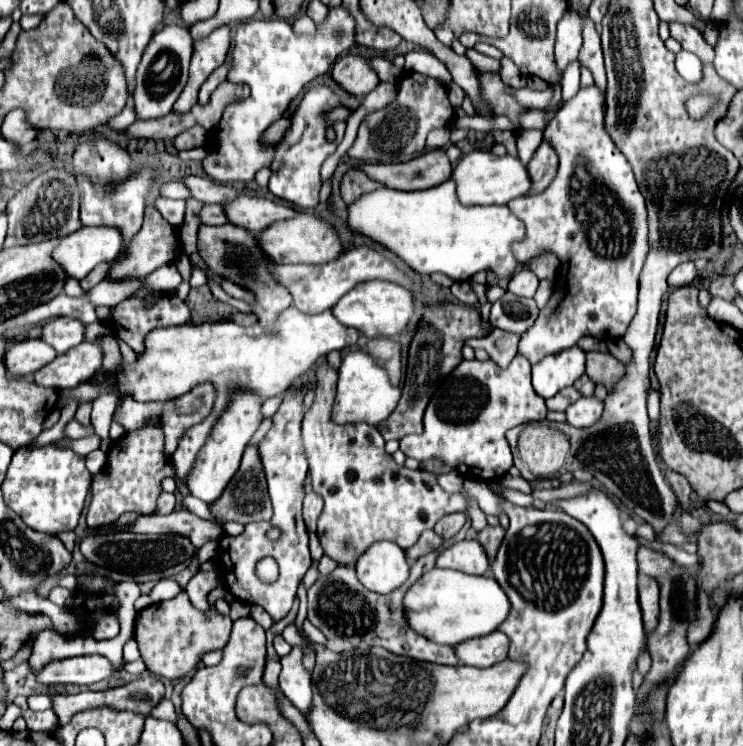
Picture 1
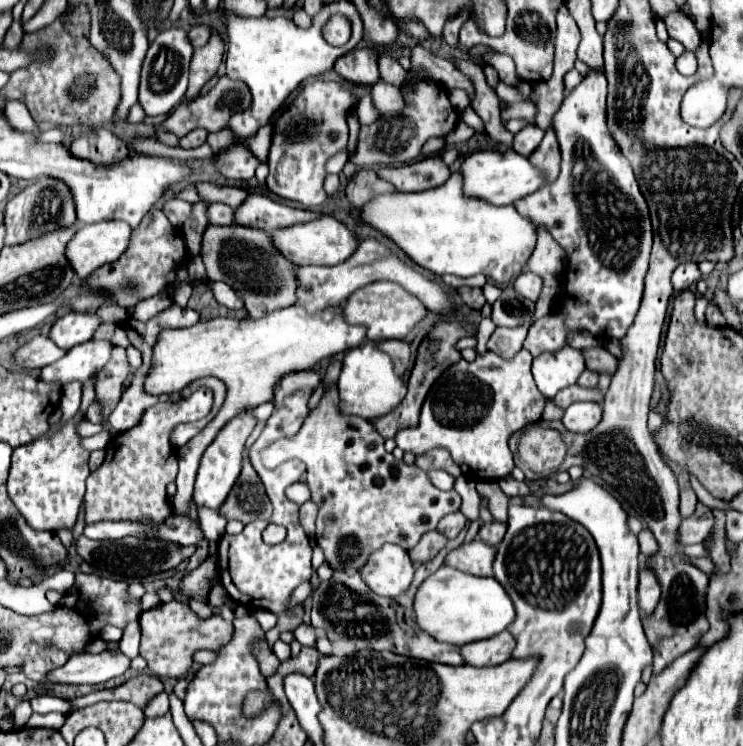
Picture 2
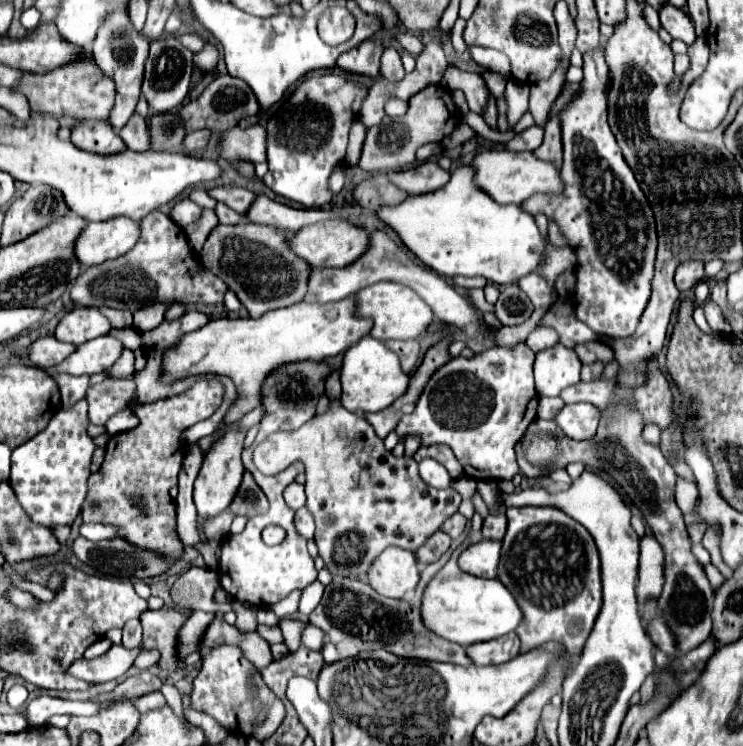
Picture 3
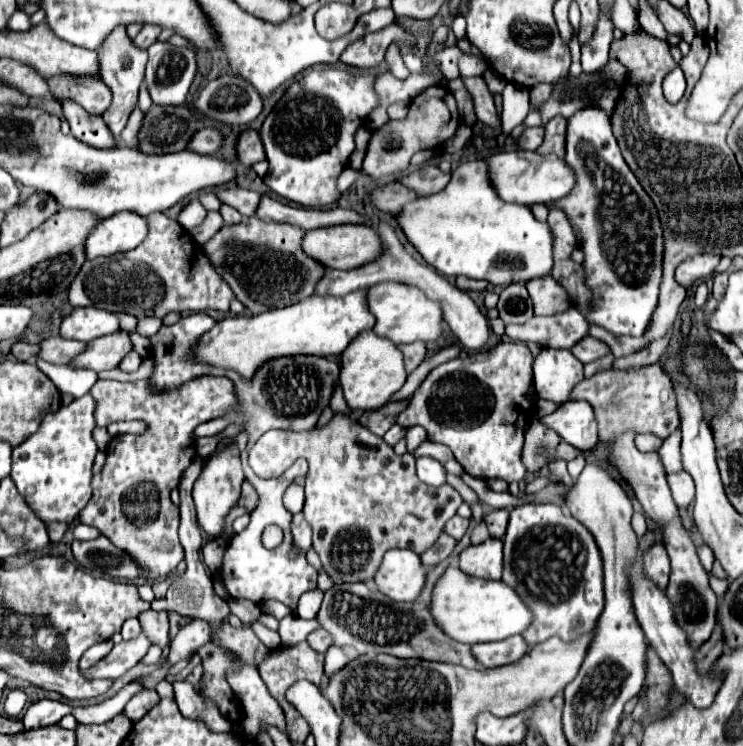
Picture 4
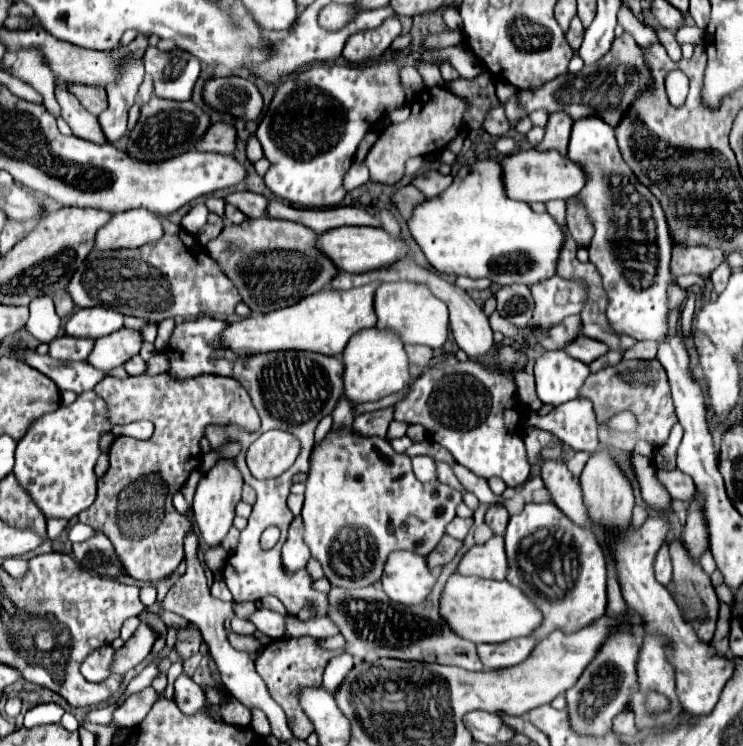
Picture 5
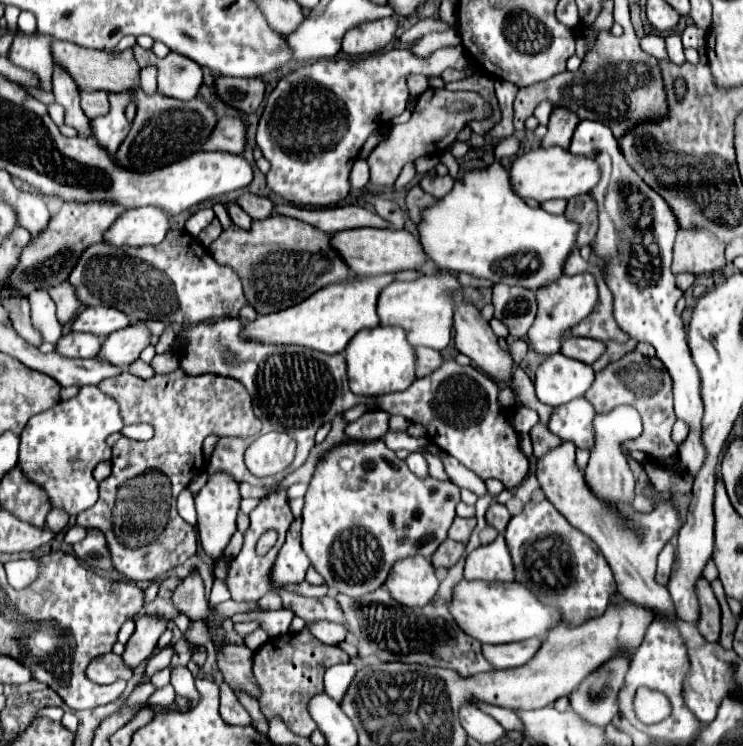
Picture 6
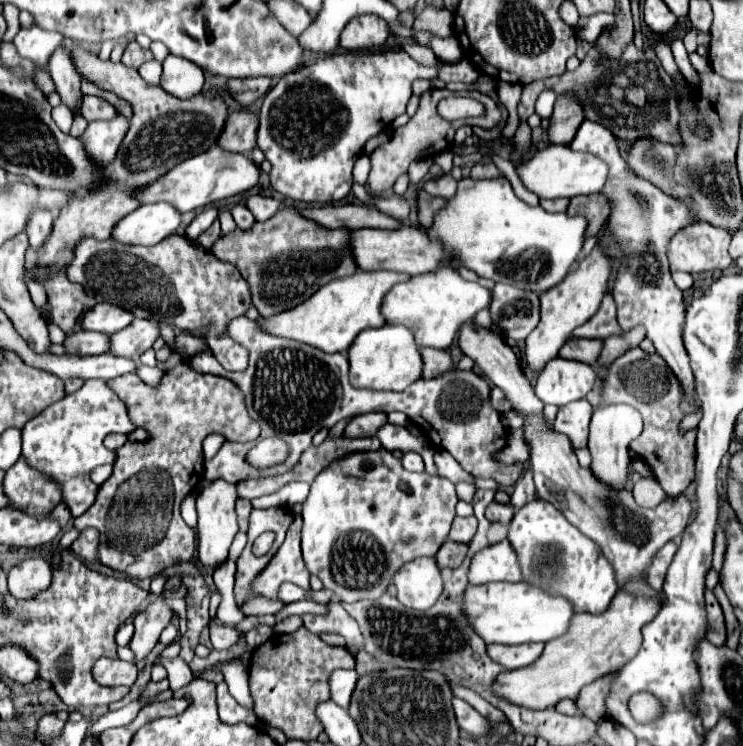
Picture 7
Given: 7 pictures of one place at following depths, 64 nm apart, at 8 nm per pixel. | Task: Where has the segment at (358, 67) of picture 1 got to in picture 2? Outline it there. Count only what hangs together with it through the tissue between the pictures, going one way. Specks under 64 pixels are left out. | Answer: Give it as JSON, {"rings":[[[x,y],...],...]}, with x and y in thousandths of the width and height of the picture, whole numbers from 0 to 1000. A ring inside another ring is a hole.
{"rings":[[[476,64],[474,70],[458,75],[450,86],[450,94],[479,113],[503,115],[511,107],[509,99],[509,72],[503,64]]]}

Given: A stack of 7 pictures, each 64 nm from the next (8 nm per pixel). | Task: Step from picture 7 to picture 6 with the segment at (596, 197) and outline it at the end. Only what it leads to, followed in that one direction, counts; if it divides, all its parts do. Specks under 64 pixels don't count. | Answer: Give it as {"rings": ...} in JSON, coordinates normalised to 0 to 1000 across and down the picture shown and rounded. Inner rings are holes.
{"rings":[[[794,260],[764,268],[764,282],[759,287],[764,295],[783,295],[778,330],[789,330],[802,319],[805,311],[805,273]]]}

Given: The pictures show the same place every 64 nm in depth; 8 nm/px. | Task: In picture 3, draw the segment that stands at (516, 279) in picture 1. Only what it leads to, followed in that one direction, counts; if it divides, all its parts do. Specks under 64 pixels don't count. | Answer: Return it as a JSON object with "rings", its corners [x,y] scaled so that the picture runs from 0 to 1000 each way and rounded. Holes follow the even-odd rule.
{"rings":[[[727,367],[705,370],[705,375],[697,375],[697,383],[711,394],[711,399],[716,402],[721,416],[727,416],[727,413],[740,416],[740,410],[746,408],[743,383]]]}

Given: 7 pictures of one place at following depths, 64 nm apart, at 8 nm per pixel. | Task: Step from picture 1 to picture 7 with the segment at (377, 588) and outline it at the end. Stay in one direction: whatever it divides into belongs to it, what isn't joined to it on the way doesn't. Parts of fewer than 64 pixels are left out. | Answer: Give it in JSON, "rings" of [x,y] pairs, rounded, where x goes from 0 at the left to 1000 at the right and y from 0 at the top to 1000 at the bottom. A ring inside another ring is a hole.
{"rings":[[[565,748],[544,756],[544,761],[533,767],[528,783],[533,786],[536,794],[533,802],[546,815],[557,818],[581,815],[590,807],[592,794],[598,791],[587,748]]]}

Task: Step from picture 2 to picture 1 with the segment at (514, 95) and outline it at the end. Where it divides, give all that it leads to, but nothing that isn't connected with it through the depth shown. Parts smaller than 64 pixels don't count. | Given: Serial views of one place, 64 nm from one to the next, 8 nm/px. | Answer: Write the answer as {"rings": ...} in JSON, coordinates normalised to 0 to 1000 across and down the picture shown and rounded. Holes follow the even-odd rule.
{"rings":[[[697,118],[692,121],[692,131],[708,142],[708,145],[732,145],[732,139],[738,139],[738,123],[719,123],[713,118]]]}

